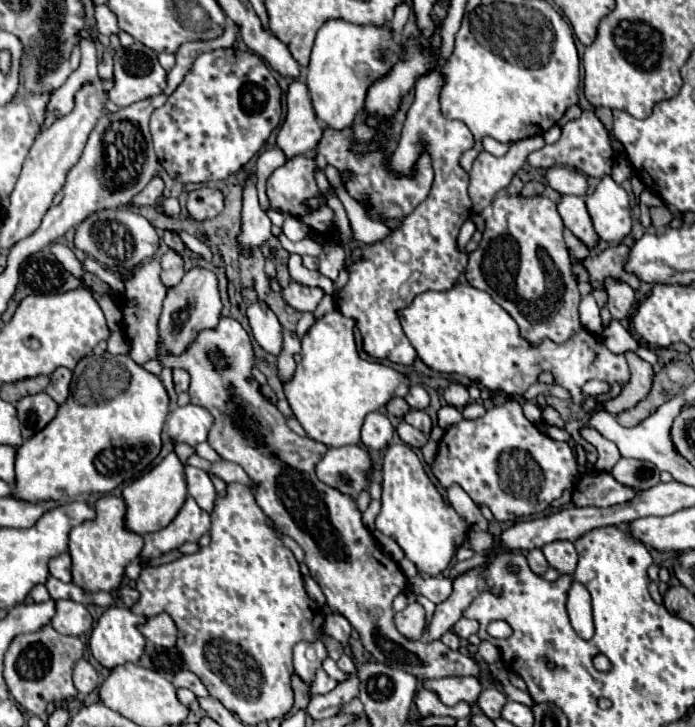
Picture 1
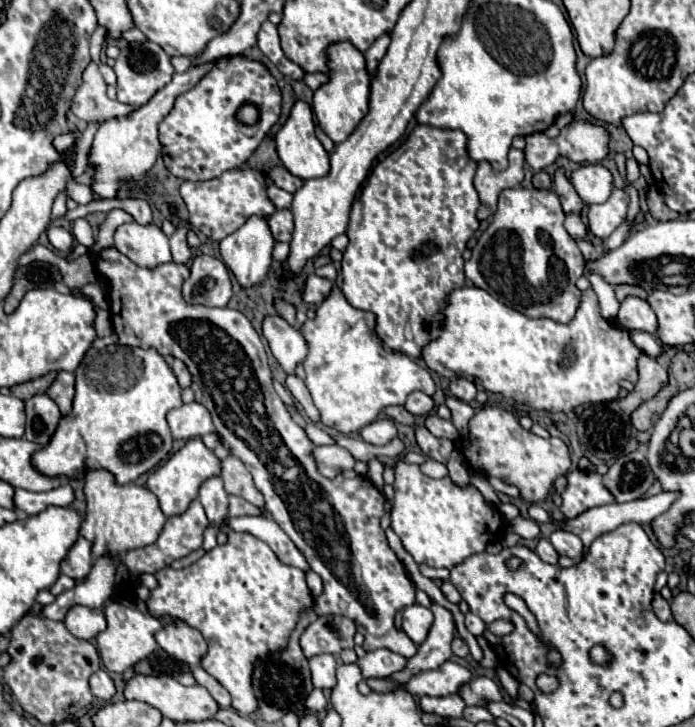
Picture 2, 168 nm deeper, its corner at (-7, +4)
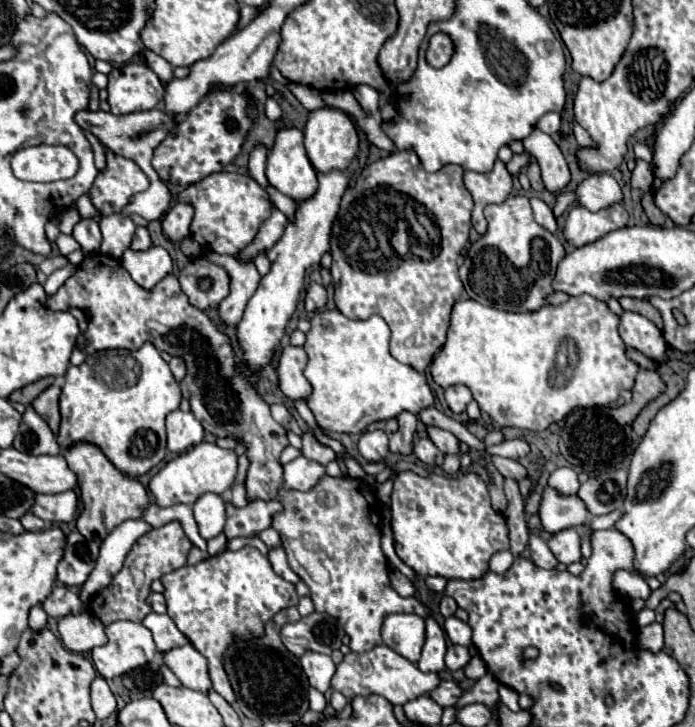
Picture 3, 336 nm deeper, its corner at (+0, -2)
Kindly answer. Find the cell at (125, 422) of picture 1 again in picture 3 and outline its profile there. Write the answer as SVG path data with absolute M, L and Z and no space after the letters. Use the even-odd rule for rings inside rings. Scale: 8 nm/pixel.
M146 342L140 350L104 350L88 356L84 364L70 366L66 372L66 384L60 394L60 446L68 448L74 442L92 442L102 448L108 460L128 476L140 476L152 470L158 462L162 462L166 454L166 428L164 418L168 412L176 410L182 400L180 386L172 376L168 364L162 360L160 352L154 344Z

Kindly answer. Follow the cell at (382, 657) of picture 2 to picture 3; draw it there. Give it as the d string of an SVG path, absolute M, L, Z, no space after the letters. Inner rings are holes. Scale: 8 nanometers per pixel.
M380 644L374 650L364 652L364 654L356 654L356 652L346 654L344 660L338 664L336 674L332 678L332 688L338 690L340 694L344 694L350 700L356 698L356 696L378 694L378 696L384 696L394 706L404 704L408 700L414 700L414 698L418 698L422 694L428 694L438 684L440 684L438 674L420 672L416 664L408 662L406 658L402 658L400 654L390 650L386 644Z

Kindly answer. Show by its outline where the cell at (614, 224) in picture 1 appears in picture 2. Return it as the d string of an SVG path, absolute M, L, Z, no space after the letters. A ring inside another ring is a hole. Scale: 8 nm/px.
M613 188L611 196L603 204L591 204L587 210L589 232L597 238L607 240L615 228L627 220L629 194L623 188Z

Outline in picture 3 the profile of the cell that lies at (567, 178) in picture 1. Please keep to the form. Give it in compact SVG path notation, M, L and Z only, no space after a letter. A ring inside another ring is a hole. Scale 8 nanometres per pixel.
M592 174L580 182L576 188L578 202L592 212L608 208L622 200L622 190L610 174Z

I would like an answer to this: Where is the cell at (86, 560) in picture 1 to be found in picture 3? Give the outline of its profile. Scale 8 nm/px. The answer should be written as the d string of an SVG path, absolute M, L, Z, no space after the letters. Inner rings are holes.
M74 442L72 446L64 448L62 456L66 458L70 470L76 472L78 476L80 498L84 502L84 510L80 512L76 526L82 536L96 540L100 544L124 520L142 518L142 510L148 506L148 500L150 500L146 494L146 488L138 482L138 478L132 478L120 472L96 444Z

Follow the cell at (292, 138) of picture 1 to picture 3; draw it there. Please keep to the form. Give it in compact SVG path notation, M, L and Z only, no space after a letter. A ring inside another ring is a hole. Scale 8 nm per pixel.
M290 128L278 132L276 142L268 154L266 178L278 192L298 202L316 194L318 180L314 166L306 156L300 130Z

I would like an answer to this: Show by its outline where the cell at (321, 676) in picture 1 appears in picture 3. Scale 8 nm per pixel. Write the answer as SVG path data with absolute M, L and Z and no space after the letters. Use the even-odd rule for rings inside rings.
M304 652L304 656L300 656L300 664L308 676L310 686L314 686L320 692L330 690L330 680L336 672L336 664L330 656L318 652Z

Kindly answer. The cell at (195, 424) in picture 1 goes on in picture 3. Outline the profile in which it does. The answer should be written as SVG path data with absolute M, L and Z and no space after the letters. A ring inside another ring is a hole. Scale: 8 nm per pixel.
M174 410L166 418L166 430L168 430L168 450L170 452L184 452L204 438L204 428L196 420L192 412Z

